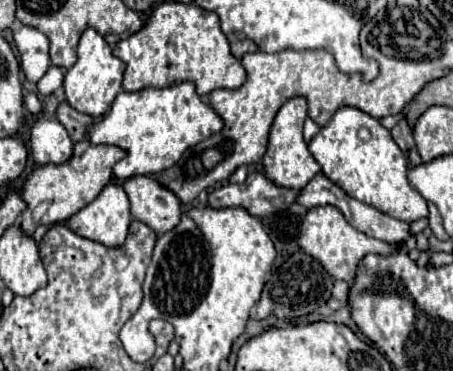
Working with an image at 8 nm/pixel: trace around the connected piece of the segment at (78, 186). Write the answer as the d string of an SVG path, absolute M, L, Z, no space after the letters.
M87 139L75 145L73 157L71 161L63 163L63 165L49 165L49 167L35 167L31 169L31 173L25 177L23 187L21 187L21 197L27 203L27 209L23 211L23 219L21 219L21 229L23 233L31 235L35 225L31 223L31 213L39 203L51 201L51 207L47 209L47 213L41 219L41 225L55 225L59 221L67 221L71 215L75 215L77 211L81 211L85 205L89 205L99 193L101 189L109 183L111 179L111 169L113 165L125 157L125 151L113 145L91 145Z

